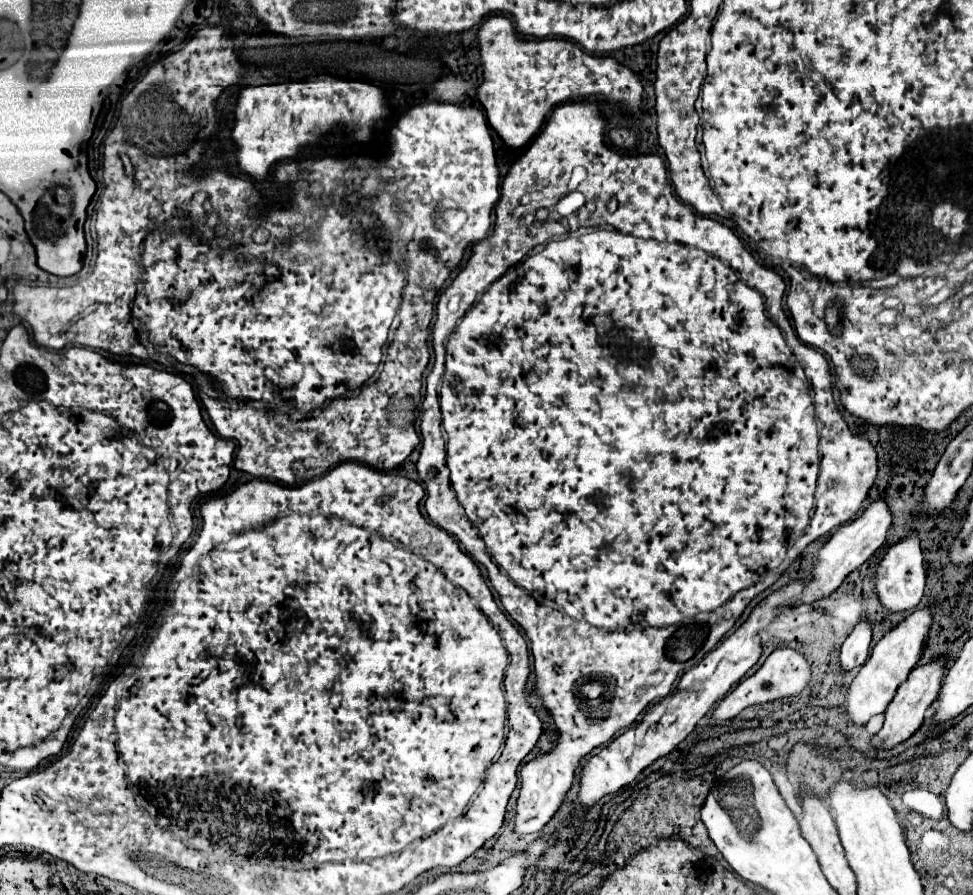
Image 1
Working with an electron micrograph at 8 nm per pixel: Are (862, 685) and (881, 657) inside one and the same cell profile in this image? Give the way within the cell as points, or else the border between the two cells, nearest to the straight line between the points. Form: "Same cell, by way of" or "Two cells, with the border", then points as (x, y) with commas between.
Same cell, by way of (867, 676)

